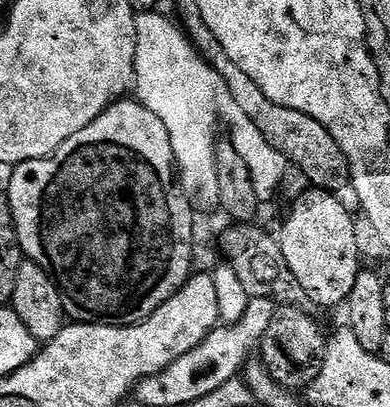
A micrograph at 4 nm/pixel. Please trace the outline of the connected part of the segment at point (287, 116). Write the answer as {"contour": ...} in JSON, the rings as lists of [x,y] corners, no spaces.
{"contour":[[[214,51],[214,54],[209,54],[209,65],[219,72],[223,77],[223,81],[227,84],[228,91],[231,92],[231,102],[236,107],[237,112],[246,116],[260,129],[271,145],[279,150],[284,156],[288,157],[296,166],[299,165],[302,169],[307,169],[310,173],[315,173],[319,177],[321,184],[326,187],[334,187],[337,181],[350,181],[350,165],[346,161],[346,156],[343,155],[341,147],[336,143],[336,139],[324,128],[320,123],[316,123],[316,119],[312,119],[308,115],[304,115],[300,111],[292,111],[288,107],[282,107],[276,103],[272,103],[272,99],[268,99],[268,95],[264,95],[264,91],[254,82],[248,75],[244,75],[244,71],[240,71],[240,67],[236,67],[236,63],[232,63],[222,54],[221,51]]]}

